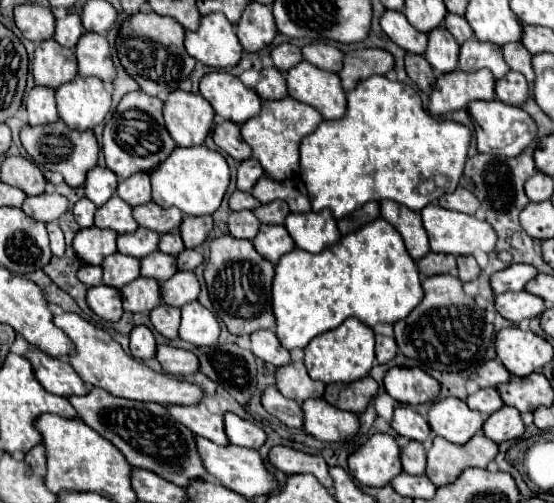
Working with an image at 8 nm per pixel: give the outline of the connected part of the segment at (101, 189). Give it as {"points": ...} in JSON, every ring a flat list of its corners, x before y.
{"points":[[95,167,87,173,85,197,91,199,97,207,101,207,115,195,117,185,119,185,119,179,117,175,113,175,113,171,105,167]]}

